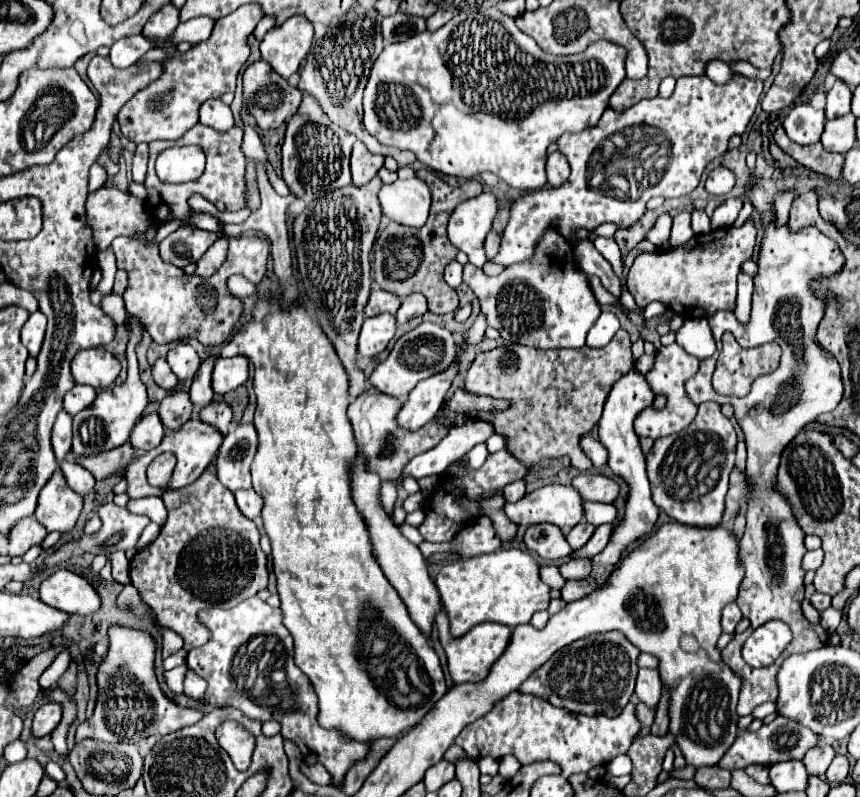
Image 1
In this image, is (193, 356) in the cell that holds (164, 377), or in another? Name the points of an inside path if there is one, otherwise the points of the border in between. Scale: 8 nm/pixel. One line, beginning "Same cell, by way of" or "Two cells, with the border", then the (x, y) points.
Two cells, with the border (165, 358), (167, 360), (167, 363), (169, 364), (169, 367), (171, 368), (171, 371), (175, 373), (175, 375), (179, 378), (180, 382)

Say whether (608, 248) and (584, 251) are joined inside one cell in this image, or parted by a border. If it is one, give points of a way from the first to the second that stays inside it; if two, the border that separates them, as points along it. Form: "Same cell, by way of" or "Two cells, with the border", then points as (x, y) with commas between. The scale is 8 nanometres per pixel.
Two cells, with the border (593, 241), (595, 249), (611, 263), (613, 271), (619, 276), (622, 286), (625, 288)

